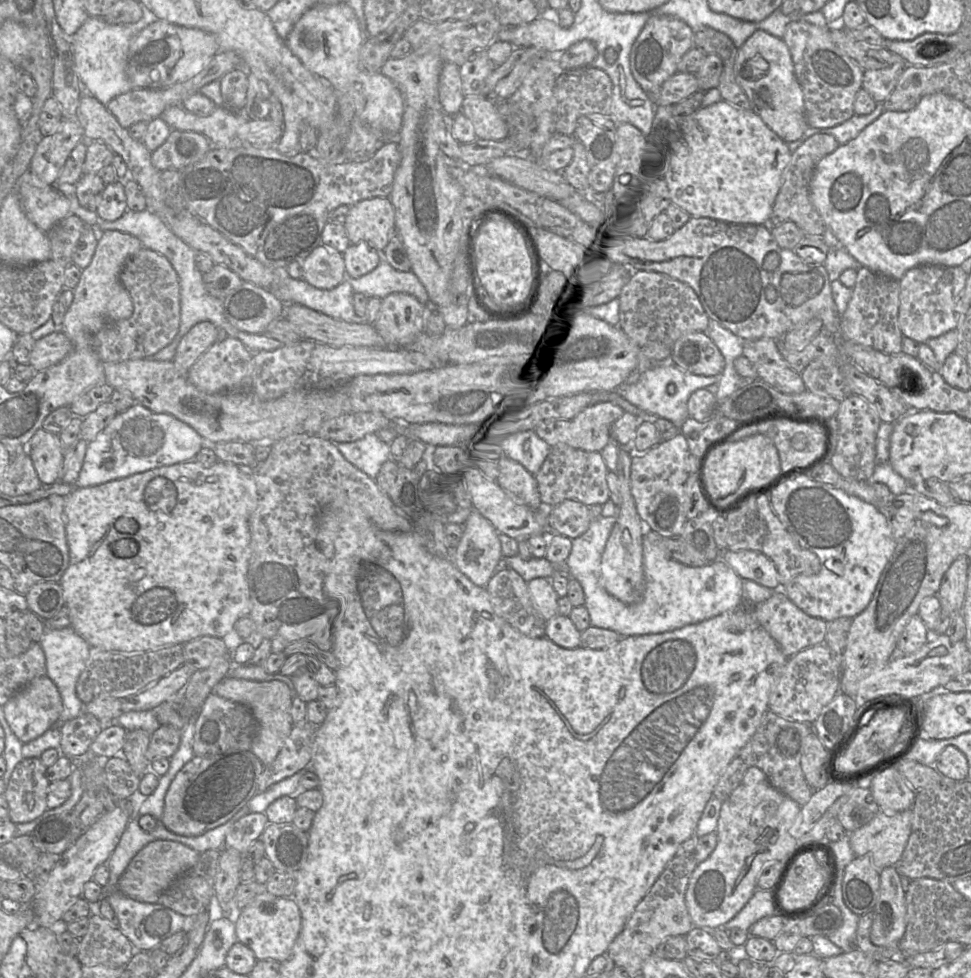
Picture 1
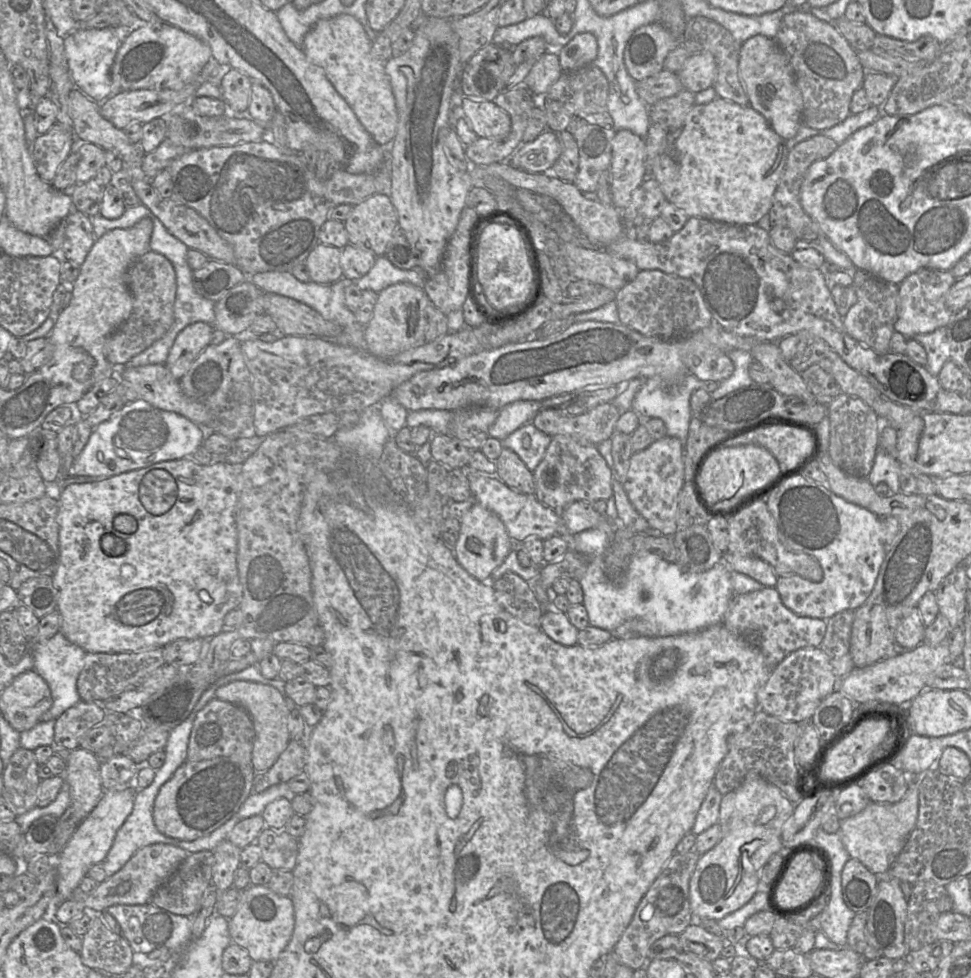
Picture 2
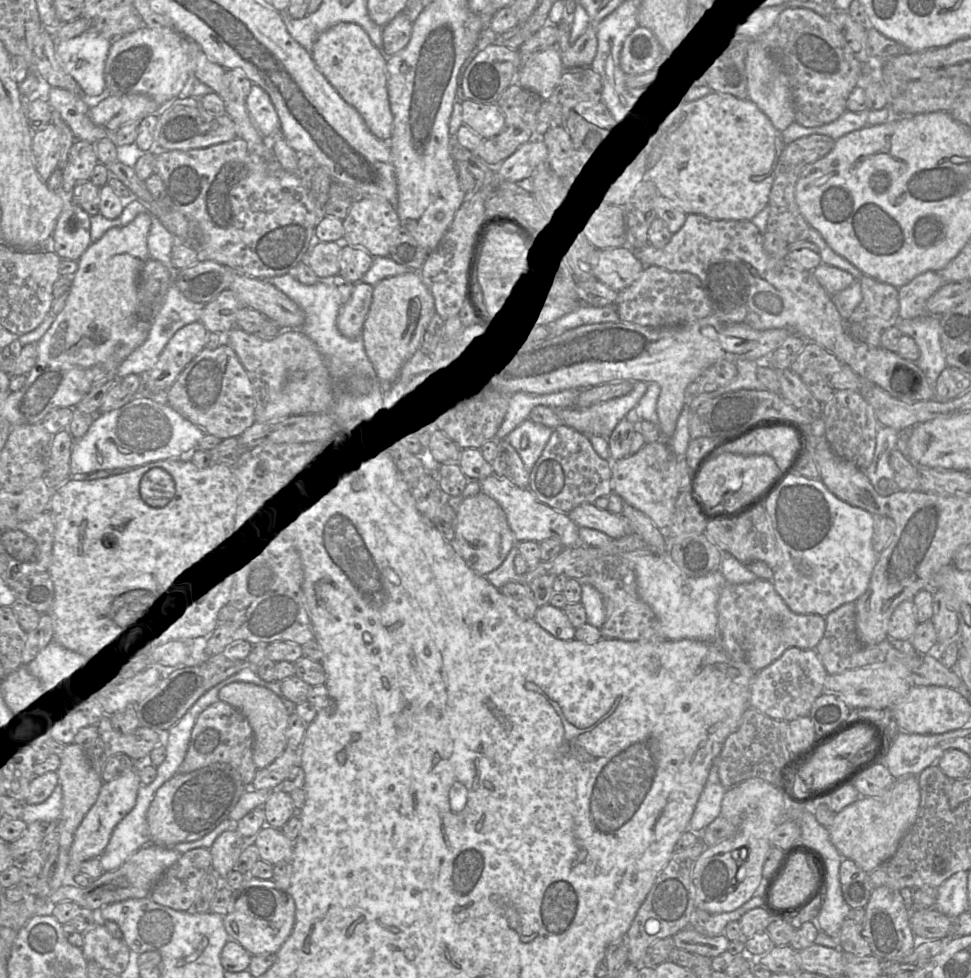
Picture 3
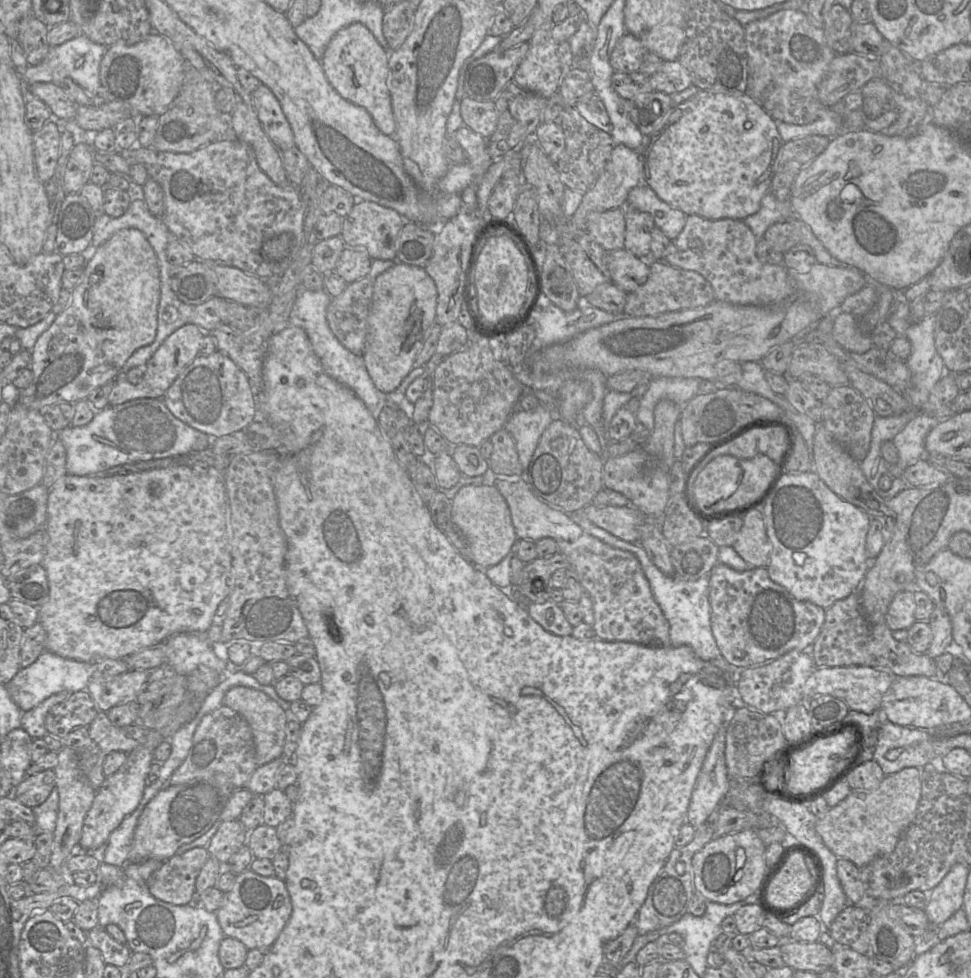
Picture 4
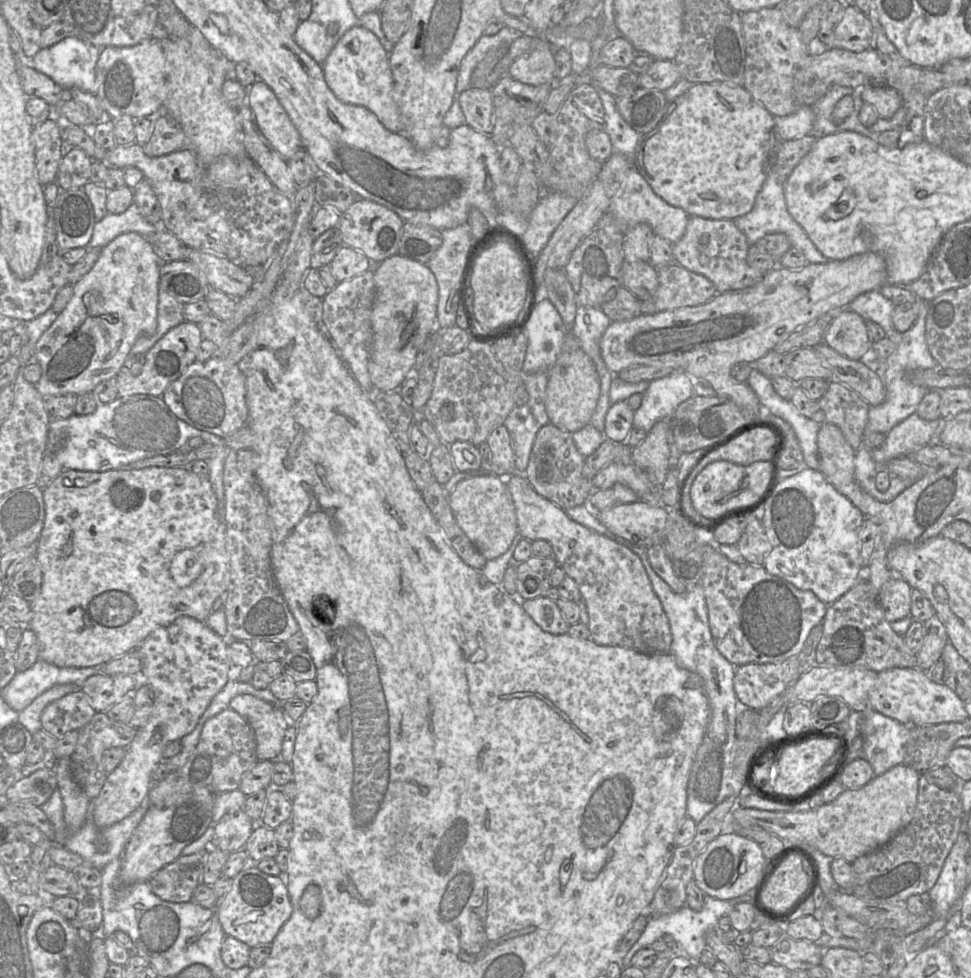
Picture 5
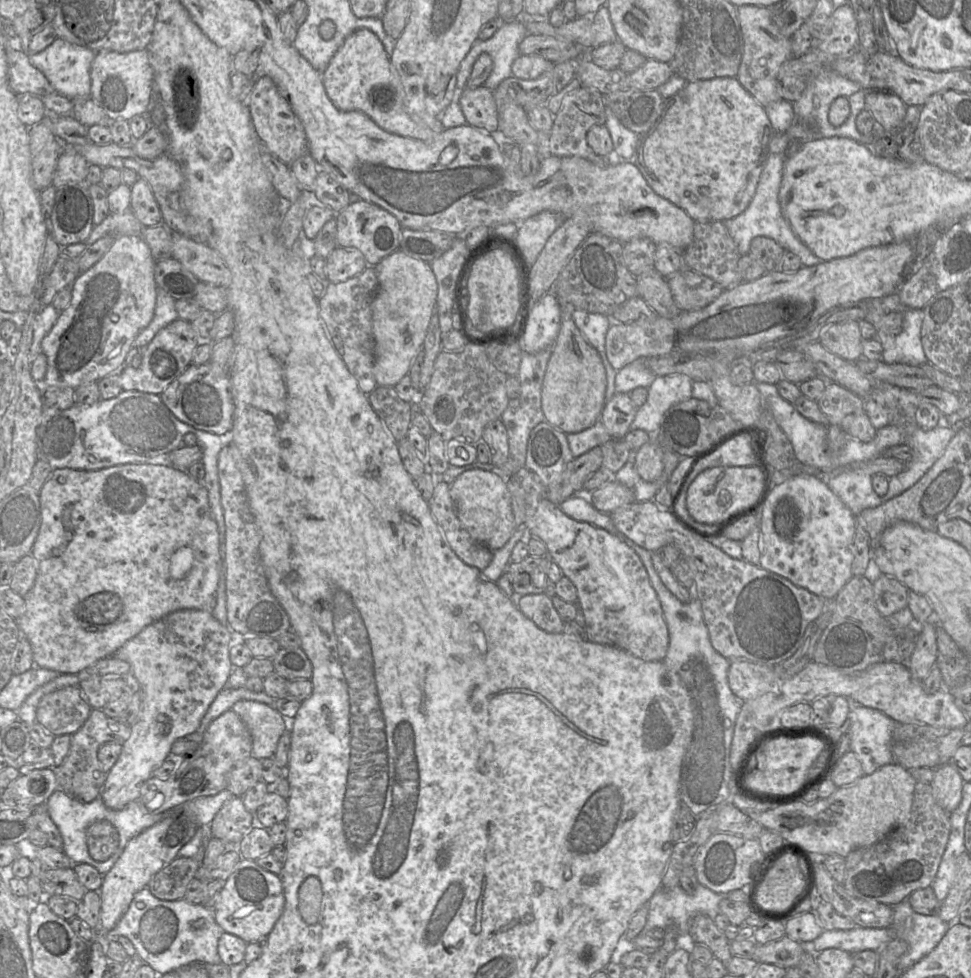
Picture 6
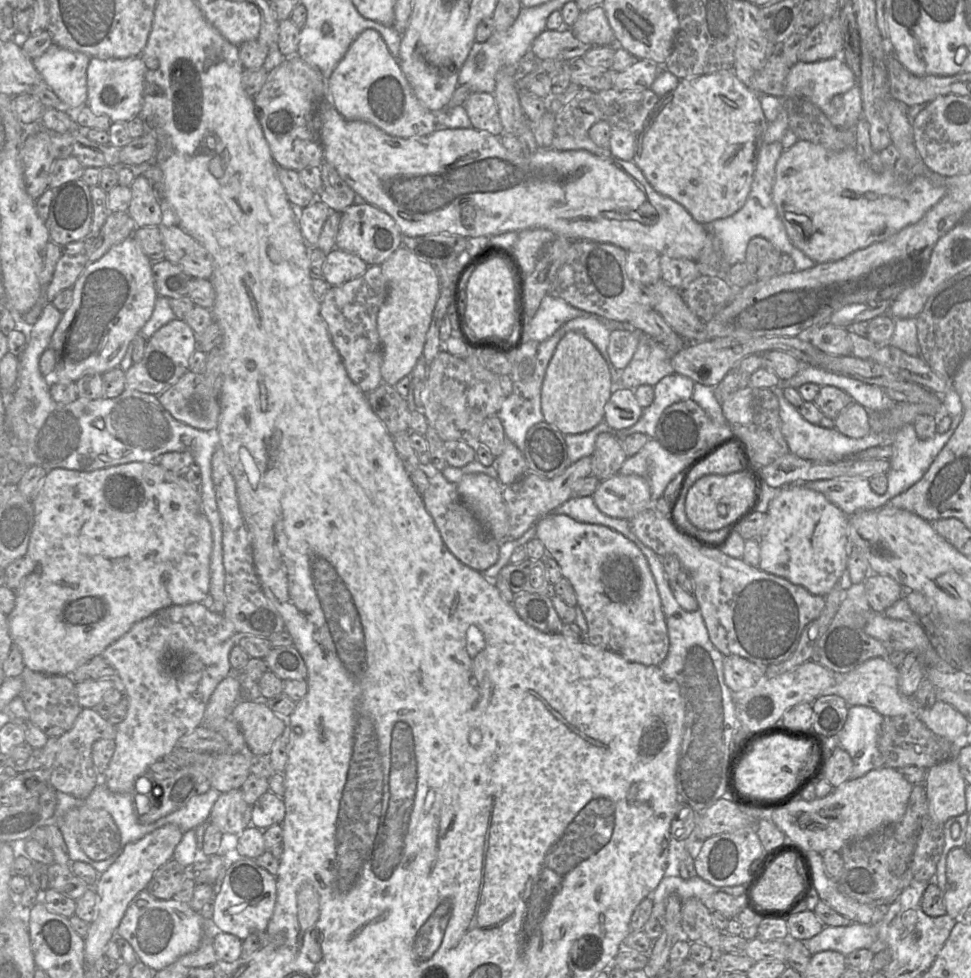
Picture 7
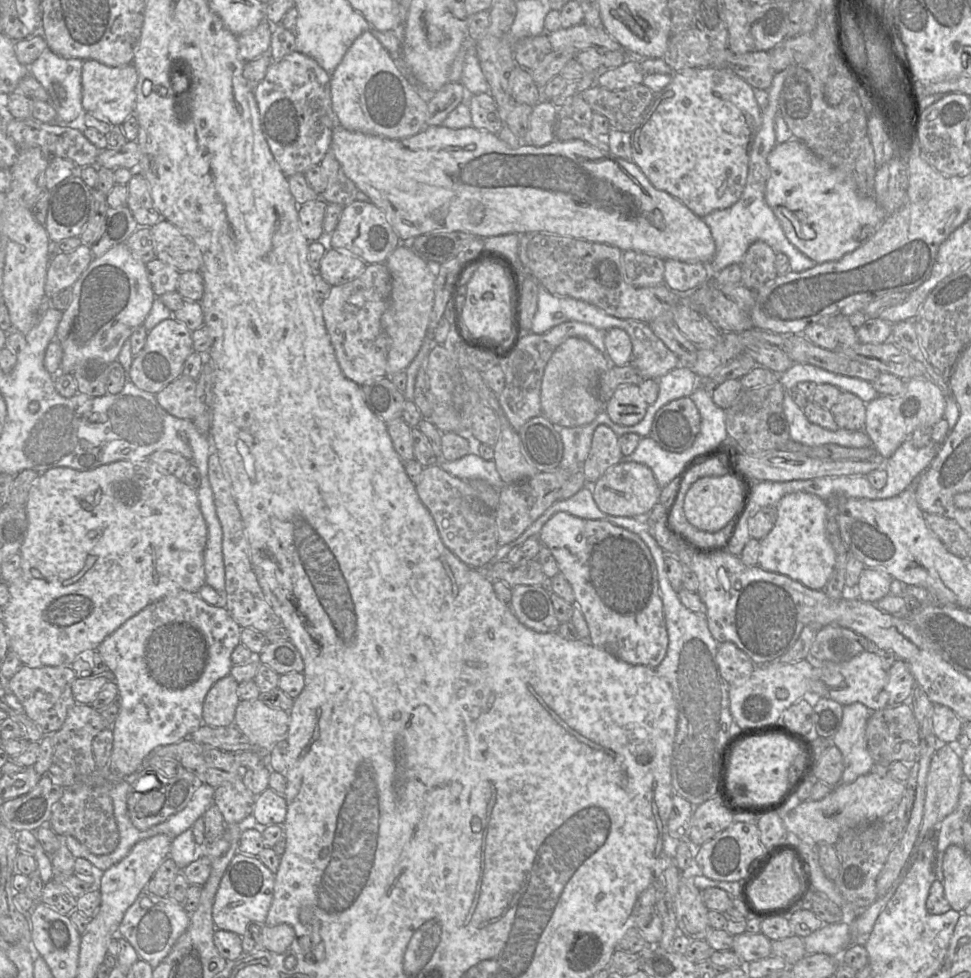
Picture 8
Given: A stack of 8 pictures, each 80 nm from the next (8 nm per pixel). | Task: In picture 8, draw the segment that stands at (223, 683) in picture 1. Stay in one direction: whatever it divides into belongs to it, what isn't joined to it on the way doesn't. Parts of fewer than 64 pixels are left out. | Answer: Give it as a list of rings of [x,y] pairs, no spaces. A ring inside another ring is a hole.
[[[260,699],[240,700],[235,711],[234,726],[262,751],[270,752],[279,740],[287,740],[289,713],[270,708]]]

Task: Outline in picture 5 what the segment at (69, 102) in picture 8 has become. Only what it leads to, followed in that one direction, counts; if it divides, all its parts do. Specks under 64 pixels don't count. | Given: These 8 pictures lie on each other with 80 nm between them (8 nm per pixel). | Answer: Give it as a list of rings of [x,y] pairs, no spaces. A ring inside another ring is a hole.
[[[67,36],[52,46],[40,49],[33,57],[23,55],[23,57],[18,58],[18,63],[25,64],[45,74],[65,90],[79,88],[85,92],[96,94],[96,63],[100,50],[100,48],[75,36]]]

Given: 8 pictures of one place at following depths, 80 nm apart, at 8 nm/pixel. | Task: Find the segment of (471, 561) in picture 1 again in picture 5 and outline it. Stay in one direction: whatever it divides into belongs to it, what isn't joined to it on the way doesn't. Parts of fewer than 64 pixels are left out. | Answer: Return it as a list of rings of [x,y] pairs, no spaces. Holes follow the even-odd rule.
[[[484,474],[463,479],[448,494],[448,502],[459,527],[487,560],[495,559],[509,549],[518,534],[518,525],[505,478]]]

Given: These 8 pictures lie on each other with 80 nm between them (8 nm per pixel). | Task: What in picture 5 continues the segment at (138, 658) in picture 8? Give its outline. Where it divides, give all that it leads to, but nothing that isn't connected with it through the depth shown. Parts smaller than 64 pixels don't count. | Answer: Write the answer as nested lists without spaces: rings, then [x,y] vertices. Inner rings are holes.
[[[181,616],[168,626],[154,630],[137,648],[142,670],[141,675],[136,675],[137,685],[134,690],[140,688],[141,684],[148,684],[154,692],[154,703],[149,720],[143,727],[137,729],[134,740],[125,749],[123,760],[117,768],[107,774],[100,793],[90,803],[90,817],[99,829],[123,820],[140,806],[152,787],[151,773],[159,764],[165,746],[192,732],[213,697],[233,678],[234,666],[227,652],[227,645],[232,641],[237,640],[226,636],[220,637],[205,622]]]

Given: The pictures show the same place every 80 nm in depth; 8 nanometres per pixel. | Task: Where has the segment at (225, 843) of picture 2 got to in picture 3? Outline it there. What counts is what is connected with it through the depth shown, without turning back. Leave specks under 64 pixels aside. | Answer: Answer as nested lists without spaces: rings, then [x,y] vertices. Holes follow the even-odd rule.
[[[230,829],[219,835],[212,846],[212,870],[220,879],[234,869],[241,852],[248,846],[246,840],[237,830]]]

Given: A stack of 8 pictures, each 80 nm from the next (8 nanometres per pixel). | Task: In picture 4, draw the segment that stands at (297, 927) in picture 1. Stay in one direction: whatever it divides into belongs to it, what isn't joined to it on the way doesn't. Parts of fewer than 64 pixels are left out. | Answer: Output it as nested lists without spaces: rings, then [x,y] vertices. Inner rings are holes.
[[[249,868],[236,876],[232,888],[224,894],[222,905],[216,911],[224,935],[239,940],[248,950],[271,947],[286,926],[291,913],[292,903],[285,882],[275,876],[259,875]]]

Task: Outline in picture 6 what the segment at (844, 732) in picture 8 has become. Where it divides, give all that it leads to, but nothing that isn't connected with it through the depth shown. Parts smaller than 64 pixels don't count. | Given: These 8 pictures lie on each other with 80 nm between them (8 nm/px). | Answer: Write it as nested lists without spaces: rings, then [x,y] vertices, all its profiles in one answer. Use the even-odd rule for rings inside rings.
[[[852,704],[849,714],[849,749],[861,763],[864,775],[893,762],[890,741],[895,721],[881,711]]]

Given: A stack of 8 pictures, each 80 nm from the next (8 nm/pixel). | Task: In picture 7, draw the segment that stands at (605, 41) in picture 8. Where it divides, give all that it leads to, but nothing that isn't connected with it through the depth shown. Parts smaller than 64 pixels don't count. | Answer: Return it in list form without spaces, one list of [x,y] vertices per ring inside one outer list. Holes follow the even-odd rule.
[[[563,27],[556,31],[543,31],[533,41],[530,52],[538,60],[558,59],[568,61],[583,57],[592,47],[593,45],[578,40],[569,27]]]

